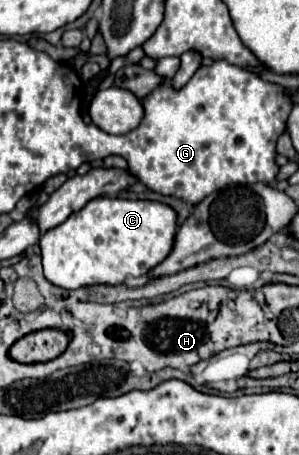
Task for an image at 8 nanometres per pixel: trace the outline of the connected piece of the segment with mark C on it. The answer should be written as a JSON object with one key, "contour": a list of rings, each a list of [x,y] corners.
{"contour":[[[108,196],[94,198],[80,212],[72,214],[66,222],[48,230],[40,238],[44,276],[54,286],[60,286],[66,290],[76,290],[76,288],[94,286],[94,284],[122,284],[130,276],[148,274],[172,252],[176,228],[178,228],[178,212],[168,204],[152,202],[152,200],[108,198]]]}

